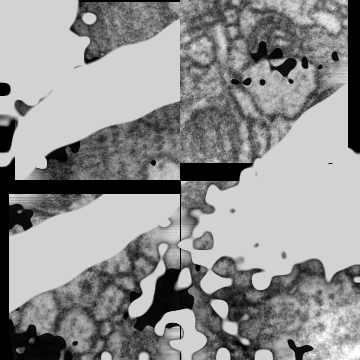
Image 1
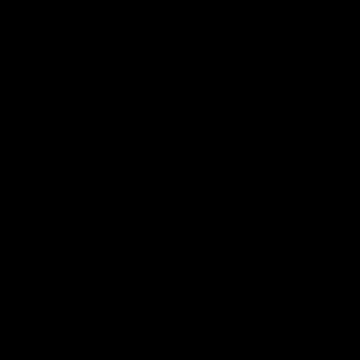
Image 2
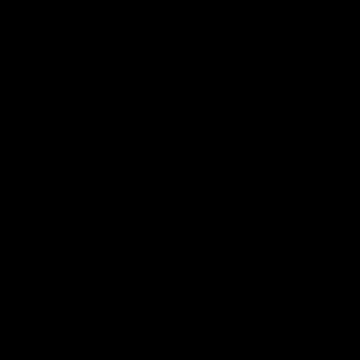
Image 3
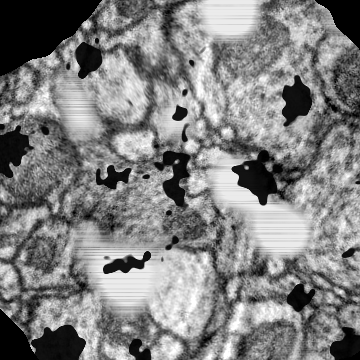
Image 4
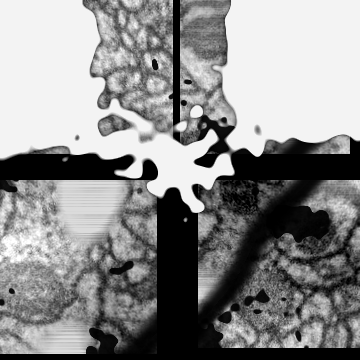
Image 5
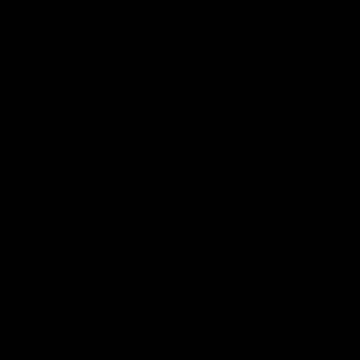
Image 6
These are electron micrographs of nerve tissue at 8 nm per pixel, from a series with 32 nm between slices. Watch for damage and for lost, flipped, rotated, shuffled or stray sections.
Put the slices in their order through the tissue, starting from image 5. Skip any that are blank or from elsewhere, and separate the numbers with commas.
5, 4, 1

